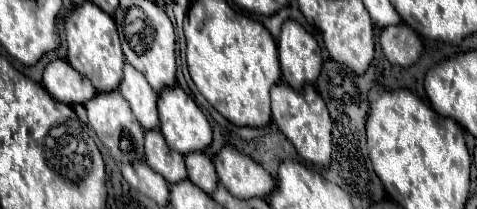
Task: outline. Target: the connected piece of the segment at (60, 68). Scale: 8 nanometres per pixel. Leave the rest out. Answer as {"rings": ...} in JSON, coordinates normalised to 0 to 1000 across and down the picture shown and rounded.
{"rings":[[[113,287],[96,316],[92,421],[105,459],[113,459],[113,478],[126,478],[143,507],[176,498],[180,478],[201,459],[201,431],[189,383],[164,364],[164,344],[155,344],[155,325],[147,325],[138,287]]]}

